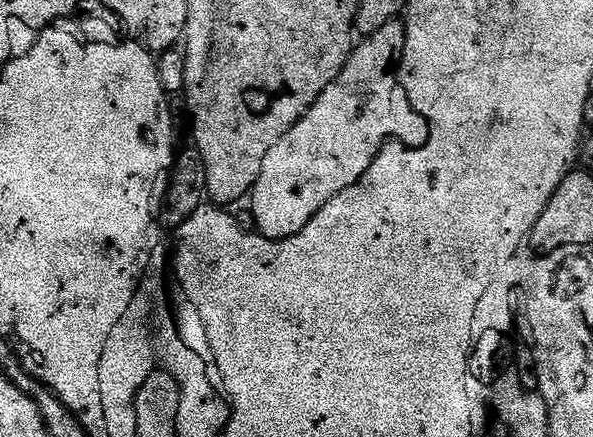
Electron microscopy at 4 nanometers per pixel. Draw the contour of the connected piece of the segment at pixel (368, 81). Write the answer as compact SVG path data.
M401 19L390 20L376 34L365 37L350 53L348 62L342 73L333 80L316 98L302 120L284 134L284 138L264 158L262 173L248 197L250 208L254 211L254 224L257 235L269 240L287 240L304 230L316 214L336 194L351 188L372 166L376 157L382 153L383 136L391 132L390 128L390 97L393 92L397 70L404 58L404 42L406 41L406 26Z

